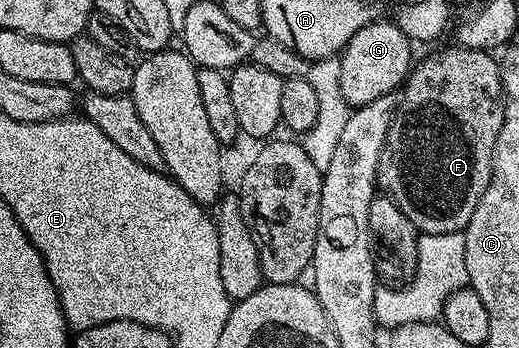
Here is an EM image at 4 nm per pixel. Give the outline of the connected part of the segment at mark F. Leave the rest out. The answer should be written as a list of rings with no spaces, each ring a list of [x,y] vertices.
[[[454,47],[435,52],[412,67],[402,85],[399,108],[391,118],[387,144],[379,159],[378,187],[401,206],[405,218],[423,234],[462,232],[467,227],[491,181],[495,147],[503,125],[498,59],[482,48]]]

